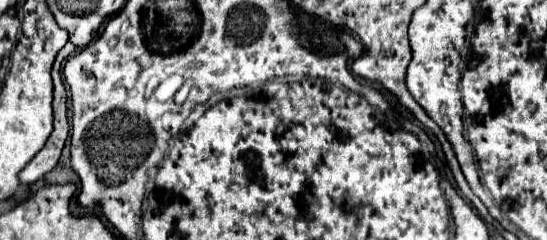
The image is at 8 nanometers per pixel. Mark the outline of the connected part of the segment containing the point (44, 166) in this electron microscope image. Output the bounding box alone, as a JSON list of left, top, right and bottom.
[19,42,75,184]

